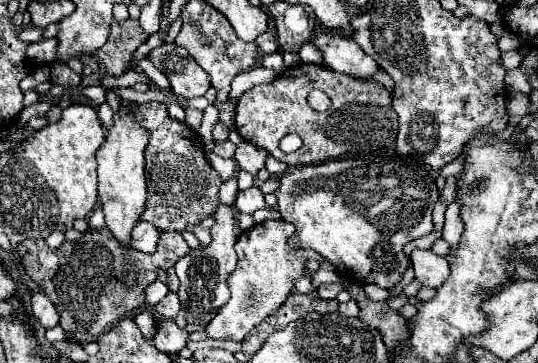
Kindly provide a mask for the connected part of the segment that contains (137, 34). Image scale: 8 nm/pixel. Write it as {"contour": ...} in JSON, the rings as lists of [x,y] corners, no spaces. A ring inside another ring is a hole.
{"contour":[[[113,21],[109,41],[95,51],[95,57],[103,65],[103,69],[111,75],[121,75],[129,67],[129,61],[137,47],[147,39],[137,21]]]}

